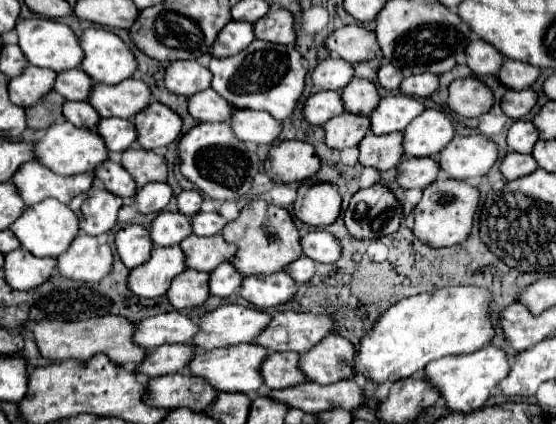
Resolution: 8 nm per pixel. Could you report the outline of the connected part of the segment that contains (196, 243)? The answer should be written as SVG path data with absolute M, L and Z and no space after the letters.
M190 235L180 243L180 249L184 251L186 267L198 271L212 271L212 267L230 261L230 257L236 253L236 247L226 243L222 235L212 237Z

